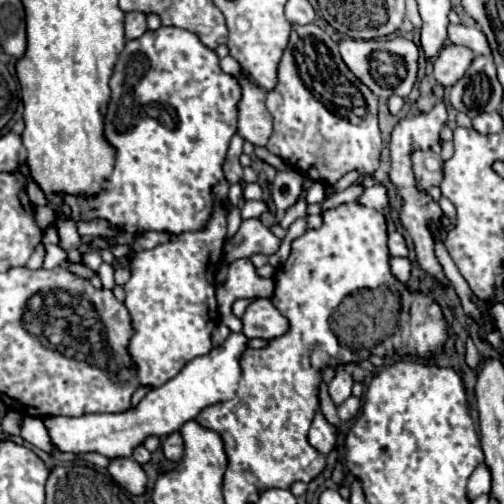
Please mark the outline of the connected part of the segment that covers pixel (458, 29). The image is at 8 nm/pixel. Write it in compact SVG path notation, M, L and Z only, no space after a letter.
M449 25L449 41L455 43L455 45L467 45L471 49L481 49L483 47L483 53L485 57L491 57L491 49L489 49L489 43L485 39L485 35L475 29L475 27L465 27L465 25Z

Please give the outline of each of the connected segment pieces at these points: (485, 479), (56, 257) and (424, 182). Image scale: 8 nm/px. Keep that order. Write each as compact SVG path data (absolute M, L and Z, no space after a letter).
M479 465L473 475L469 477L469 483L467 483L467 495L471 499L483 495L489 491L489 483L491 483L491 475L489 475L489 469L485 465Z
M46 245L46 255L42 267L52 269L60 266L63 260L67 260L67 253L58 245Z
M417 149L415 153L411 153L411 161L413 161L415 183L419 185L421 193L429 191L431 187L439 187L443 179L443 159L439 157L439 153L431 149L427 151Z

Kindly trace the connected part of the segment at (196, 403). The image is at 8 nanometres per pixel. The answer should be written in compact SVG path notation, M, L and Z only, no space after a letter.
M231 333L229 339L203 357L189 361L171 381L151 389L139 405L123 413L87 413L83 417L45 417L43 425L49 433L51 445L63 453L101 453L109 459L131 457L147 437L167 437L179 431L187 421L209 405L225 401L235 395L243 377L239 357L245 351L247 337L243 333Z

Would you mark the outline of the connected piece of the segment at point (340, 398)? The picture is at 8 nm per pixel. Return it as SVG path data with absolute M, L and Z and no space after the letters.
M337 367L337 375L335 379L329 383L329 395L333 399L335 405L341 405L349 395L351 395L351 387L353 387L353 379L351 375L345 371L345 367Z

